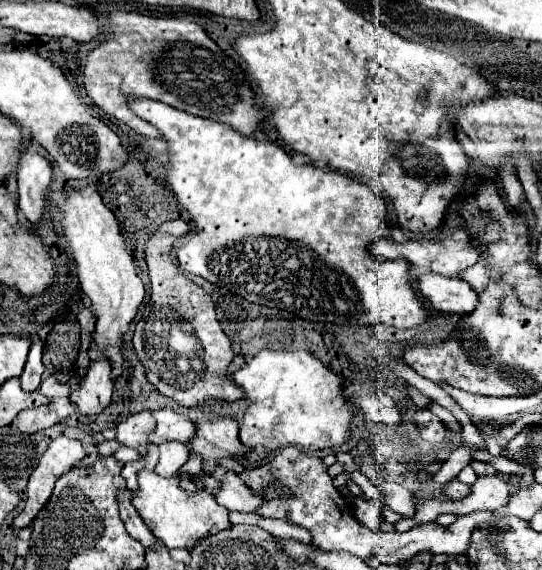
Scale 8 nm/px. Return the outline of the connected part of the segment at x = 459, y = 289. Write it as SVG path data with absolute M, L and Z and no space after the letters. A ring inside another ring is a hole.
M427 272L417 278L417 288L433 310L443 314L467 314L477 304L477 294L459 278Z

